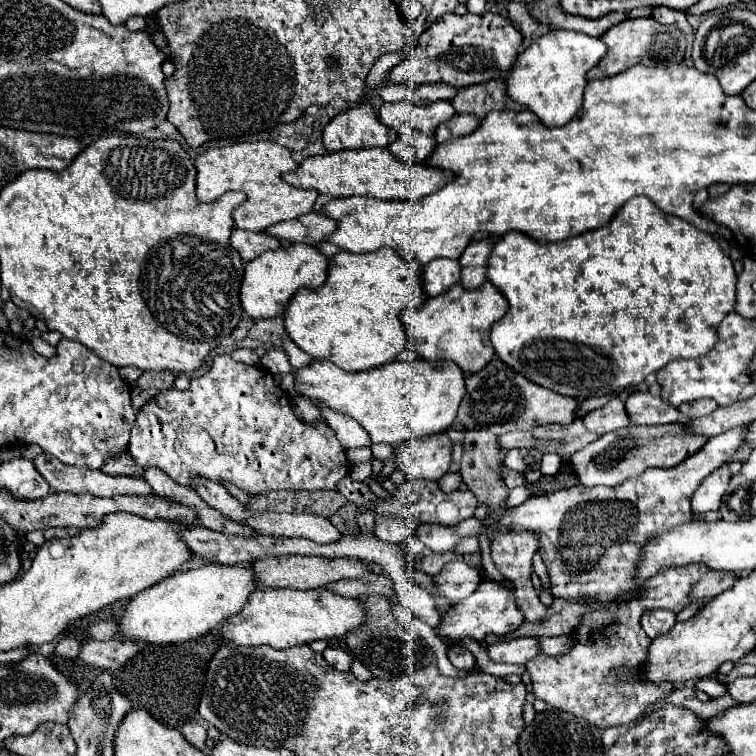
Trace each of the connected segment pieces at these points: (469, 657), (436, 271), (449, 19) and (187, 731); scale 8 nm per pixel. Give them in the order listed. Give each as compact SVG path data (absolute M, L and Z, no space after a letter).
M452 645L452 647L448 649L448 659L450 659L450 663L452 663L456 669L462 669L462 671L476 667L474 655L472 655L468 649L464 649L462 645Z
M434 259L422 267L422 289L436 297L460 281L460 263L456 259Z
M486 11L482 15L446 13L422 33L416 49L388 71L388 81L414 85L442 81L460 89L502 75L502 71L512 67L520 49L522 33L510 19L494 11Z
M188 721L188 723L184 723L182 725L182 735L186 737L186 741L188 743L192 743L194 747L198 747L198 749L206 749L206 745L204 745L204 741L206 741L206 729L200 725L200 723L196 723L196 721Z

